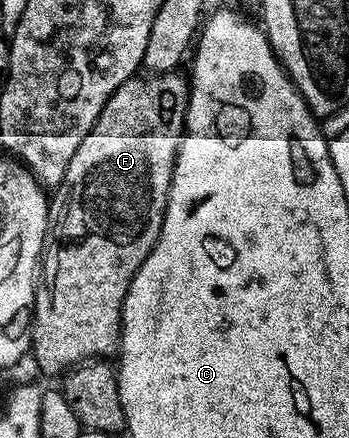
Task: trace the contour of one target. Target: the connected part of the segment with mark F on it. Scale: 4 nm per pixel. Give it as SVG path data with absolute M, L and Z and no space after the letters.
M173 71L153 75L135 75L129 81L125 81L104 103L104 111L100 111L92 131L88 131L88 135L84 135L84 143L80 143L80 147L76 147L76 155L72 155L72 163L68 163L68 167L64 171L64 179L58 184L58 188L53 190L52 196L49 198L50 214L46 228L46 242L42 244L40 280L36 285L32 310L32 357L34 353L39 367L46 373L65 374L66 370L74 368L75 365L81 365L83 361L109 358L119 348L122 340L124 299L128 295L128 287L132 283L136 271L140 271L144 259L148 259L162 230L166 200L174 174L174 161L178 157L182 135L186 132L186 108L190 98L190 86L187 78L183 74L181 77L179 73Z

